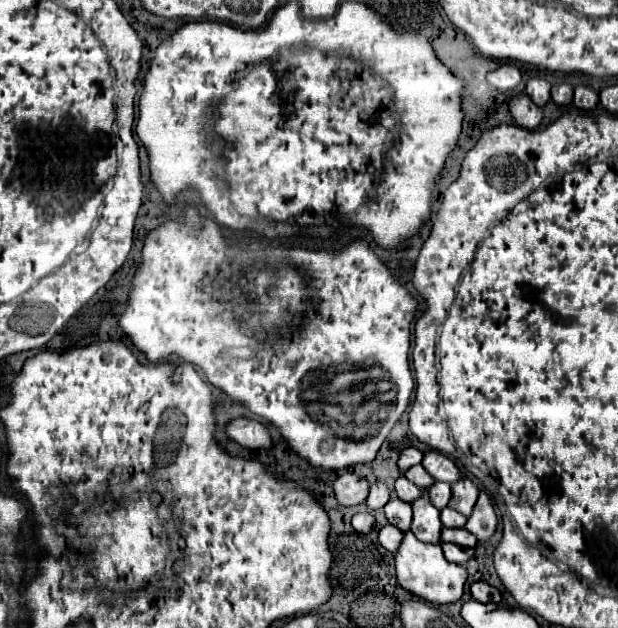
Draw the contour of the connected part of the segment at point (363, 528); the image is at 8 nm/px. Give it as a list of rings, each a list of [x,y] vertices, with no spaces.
[[[354,514],[352,516],[352,528],[358,534],[368,534],[374,528],[374,516],[372,514]]]

